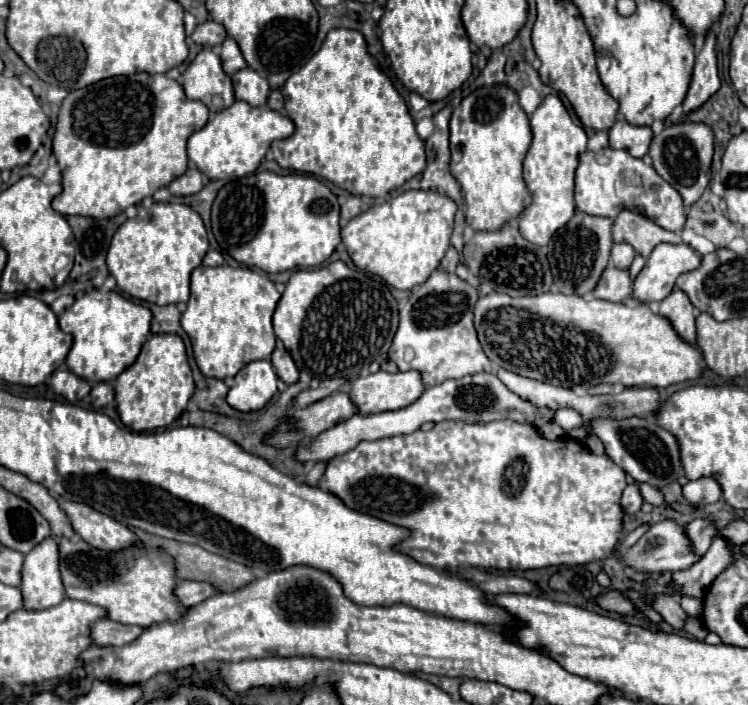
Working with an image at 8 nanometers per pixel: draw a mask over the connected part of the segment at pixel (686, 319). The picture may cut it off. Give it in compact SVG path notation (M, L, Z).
M675 288L659 306L659 314L669 318L673 322L673 328L677 330L677 334L687 340L687 342L695 342L695 308L691 304L691 300L685 296L685 292L681 292L679 288Z

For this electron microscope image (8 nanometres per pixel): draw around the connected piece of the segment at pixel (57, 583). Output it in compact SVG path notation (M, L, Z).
M53 536L25 554L19 590L23 594L23 608L27 610L51 608L65 598L59 574L59 548Z

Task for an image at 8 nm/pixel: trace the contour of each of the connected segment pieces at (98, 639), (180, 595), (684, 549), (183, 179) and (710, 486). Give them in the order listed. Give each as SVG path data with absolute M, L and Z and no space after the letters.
M97 620L89 628L89 636L97 646L123 646L133 642L143 632L141 626L127 626L113 620Z
M181 580L179 586L175 588L175 596L179 600L181 606L191 608L203 600L207 600L211 594L215 594L215 588L207 582L189 582L189 580Z
M663 520L663 522L653 524L641 536L641 540L623 554L623 564L635 570L645 570L645 572L665 572L665 570L677 572L677 570L685 570L693 566L699 558L701 556L693 552L693 544L689 536L685 536L685 524L679 524L675 520Z
M189 168L183 176L175 178L169 186L169 192L173 196L189 196L189 194L195 194L203 188L203 174L197 170L197 168Z
M713 478L687 482L681 490L683 490L683 496L693 504L713 504L721 498L721 488Z

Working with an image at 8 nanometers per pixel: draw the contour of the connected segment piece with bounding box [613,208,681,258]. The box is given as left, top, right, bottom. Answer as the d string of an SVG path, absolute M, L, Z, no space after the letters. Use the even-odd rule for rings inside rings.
M621 210L613 224L613 240L615 242L627 242L635 248L637 254L643 254L645 258L653 252L653 248L661 242L669 244L681 244L681 236L677 232L669 232L661 226L657 226L647 216L641 216L633 210Z

